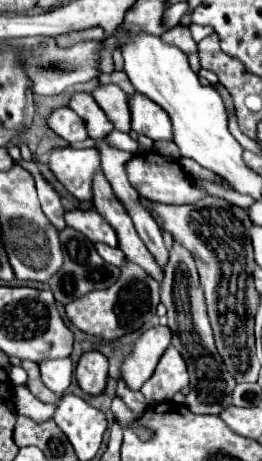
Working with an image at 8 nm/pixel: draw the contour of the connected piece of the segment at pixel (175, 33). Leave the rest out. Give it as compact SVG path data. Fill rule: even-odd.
M172 27L168 33L164 33L164 41L180 47L186 55L188 55L188 61L190 61L190 67L194 73L200 71L200 63L198 63L198 51L196 51L196 43L192 41L192 35L186 27Z

